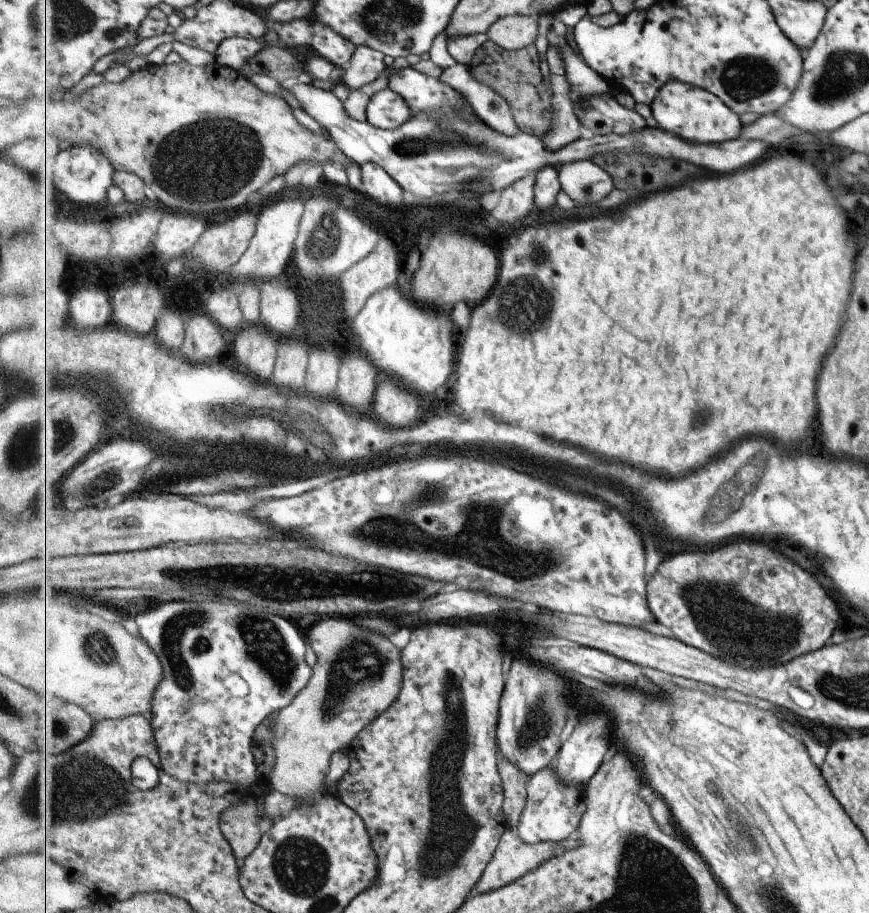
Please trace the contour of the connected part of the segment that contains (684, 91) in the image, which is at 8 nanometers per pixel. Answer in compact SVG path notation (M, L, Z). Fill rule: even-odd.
M673 80L662 87L650 106L661 128L695 144L719 144L727 140L738 139L744 128L738 113L730 105L725 104L719 96L681 80Z

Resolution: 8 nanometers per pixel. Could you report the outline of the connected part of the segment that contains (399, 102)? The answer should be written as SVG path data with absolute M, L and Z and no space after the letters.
M386 88L370 98L366 116L373 126L394 129L405 124L413 116L413 110L401 94Z

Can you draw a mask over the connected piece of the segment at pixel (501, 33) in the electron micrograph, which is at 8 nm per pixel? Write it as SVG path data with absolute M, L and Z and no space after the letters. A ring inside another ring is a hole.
M506 16L499 19L487 33L488 38L503 50L523 50L537 40L539 20L534 16Z

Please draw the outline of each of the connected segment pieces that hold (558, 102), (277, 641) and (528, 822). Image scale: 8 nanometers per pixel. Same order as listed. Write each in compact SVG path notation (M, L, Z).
M551 74L553 88L553 128L545 135L543 142L553 152L581 139L581 120L575 112L571 84L565 74Z
M212 597L211 600L202 601L160 601L159 604L152 604L147 610L143 610L139 616L135 617L135 622L143 640L146 640L146 643L150 644L155 652L158 652L162 659L163 672L165 672L165 680L159 684L149 714L151 726L155 731L155 740L159 746L161 768L177 780L182 780L187 784L229 782L229 784L237 784L241 788L254 789L259 779L259 765L254 755L254 739L258 728L269 715L289 706L307 688L309 680L313 678L313 670L305 662L305 643L307 640L304 640L303 636L299 634L295 621L273 614L272 611L261 605L250 605L223 597Z
M553 764L530 778L528 800L517 830L525 844L561 842L581 836L581 818L587 812L586 790L588 786L565 786L555 774Z

